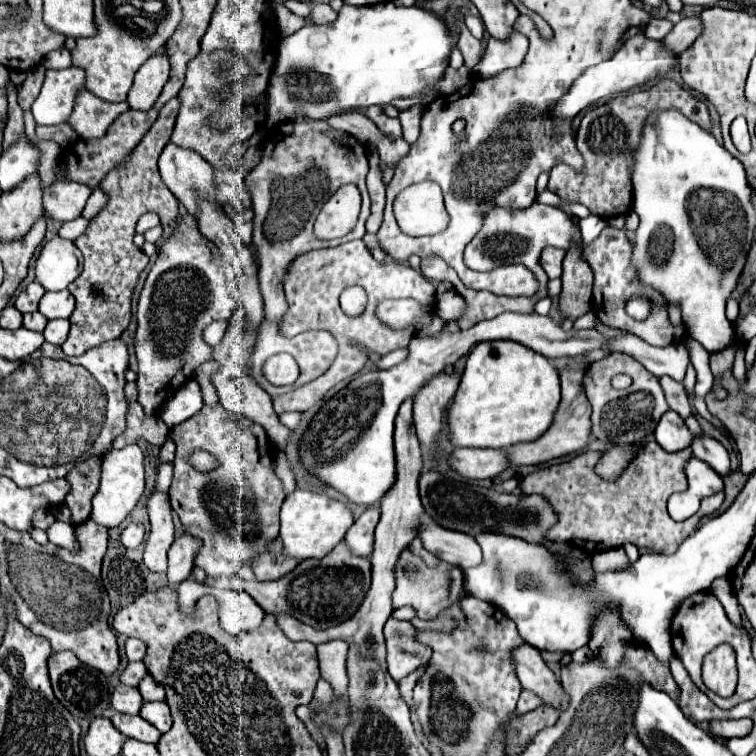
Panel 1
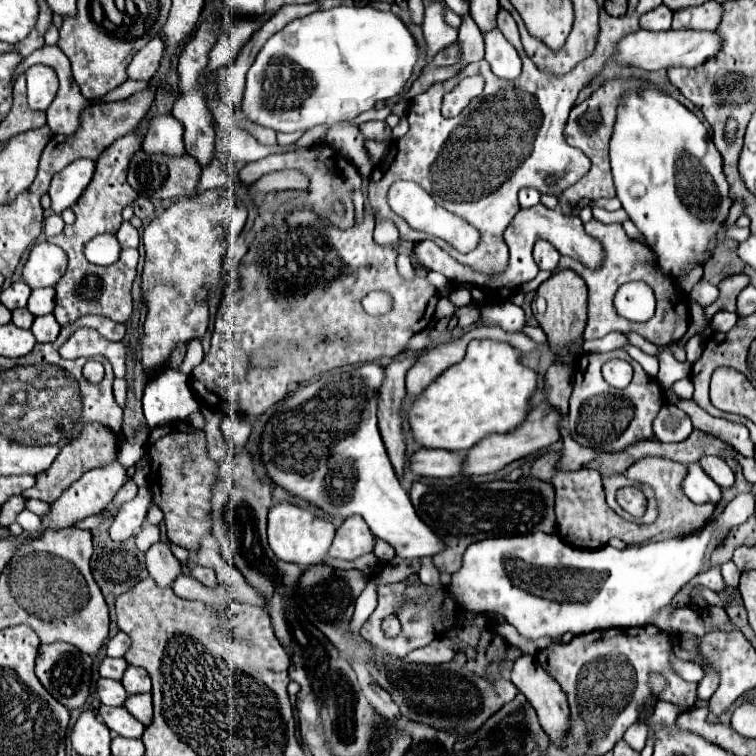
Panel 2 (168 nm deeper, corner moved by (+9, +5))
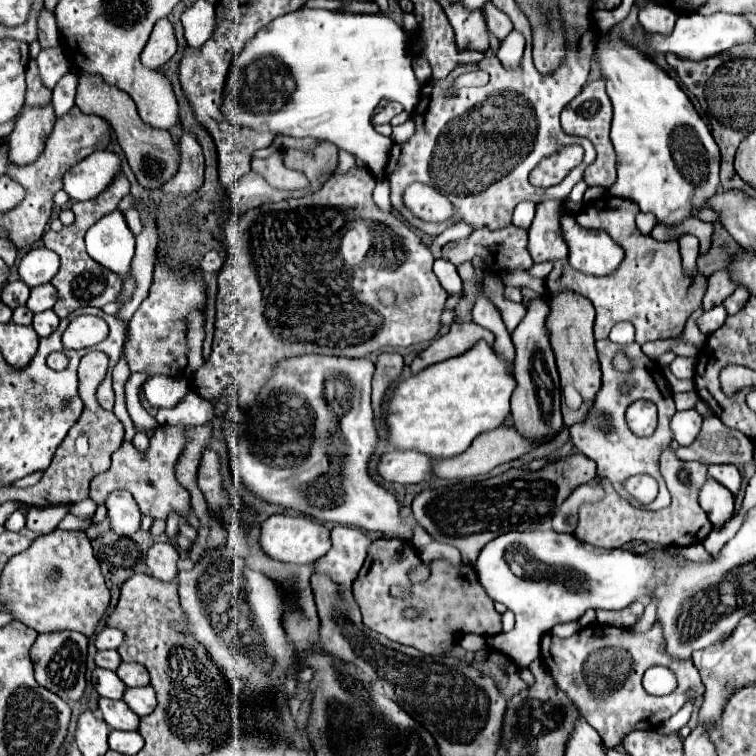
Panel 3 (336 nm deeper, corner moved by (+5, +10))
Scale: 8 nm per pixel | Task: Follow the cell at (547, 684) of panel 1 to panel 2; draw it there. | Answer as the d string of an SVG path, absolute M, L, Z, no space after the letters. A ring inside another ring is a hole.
M521 655L515 665L513 665L513 675L511 675L511 683L527 697L527 701L535 707L537 715L539 715L539 721L541 721L541 727L545 729L545 733L549 735L551 743L555 743L557 747L563 745L565 741L565 735L569 731L569 705L567 705L567 697L565 693L561 691L559 683L553 681L545 671L543 667L537 663L537 659L533 655Z

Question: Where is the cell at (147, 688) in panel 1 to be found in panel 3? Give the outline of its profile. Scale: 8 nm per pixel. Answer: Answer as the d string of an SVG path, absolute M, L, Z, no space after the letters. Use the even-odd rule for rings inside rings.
M123 662L117 670L117 676L127 684L127 686L147 686L149 684L149 672L143 668L143 664L127 664Z

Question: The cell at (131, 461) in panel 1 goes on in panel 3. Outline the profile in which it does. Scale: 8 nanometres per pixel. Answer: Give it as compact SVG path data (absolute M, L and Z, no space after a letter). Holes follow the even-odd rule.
M53 504L53 506L45 506L45 508L31 506L25 528L39 536L51 534L53 530L57 530L59 522L69 514L69 510L71 510L71 504Z

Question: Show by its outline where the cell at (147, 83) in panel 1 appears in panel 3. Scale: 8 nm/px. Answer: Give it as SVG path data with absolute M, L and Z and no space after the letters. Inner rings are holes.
M163 18L155 24L155 28L151 32L151 38L141 52L141 64L157 70L163 64L167 64L173 58L175 52L177 52L177 42L175 42L173 26L167 18Z

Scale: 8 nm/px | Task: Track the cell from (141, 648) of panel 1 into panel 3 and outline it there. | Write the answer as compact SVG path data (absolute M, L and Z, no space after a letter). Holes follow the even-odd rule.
M103 628L95 640L97 650L111 650L111 648L117 650L121 644L123 644L123 632L119 628Z

